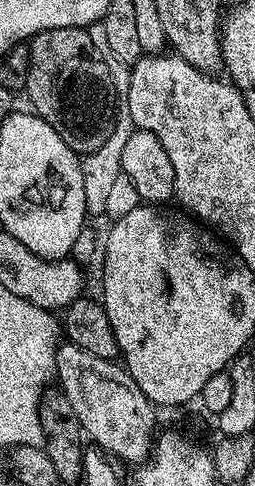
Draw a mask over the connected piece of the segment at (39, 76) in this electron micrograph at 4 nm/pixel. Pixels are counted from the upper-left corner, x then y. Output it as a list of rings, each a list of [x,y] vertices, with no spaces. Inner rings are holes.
[[[72,27],[46,29],[30,38],[28,48],[30,62],[24,93],[30,96],[29,108],[54,128],[73,153],[96,151],[112,135],[116,108],[114,89],[106,74],[107,62],[94,54],[89,32]]]

